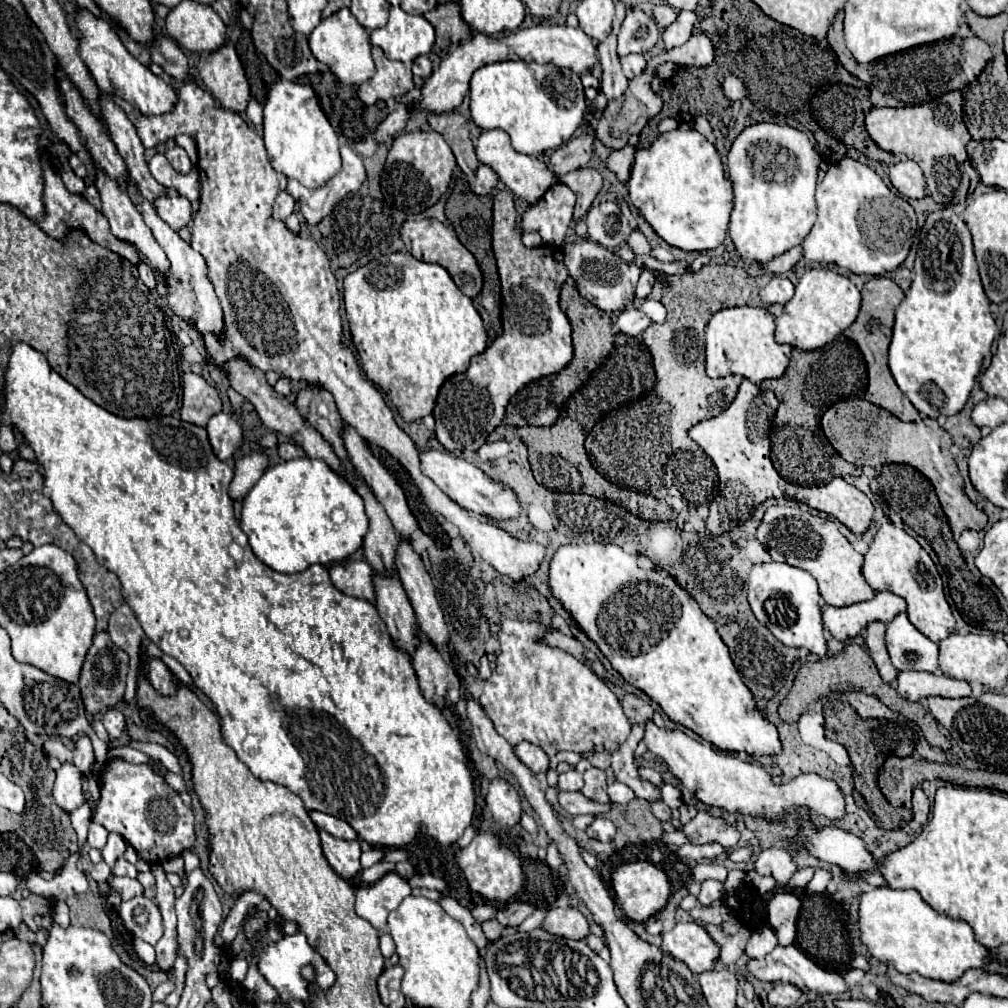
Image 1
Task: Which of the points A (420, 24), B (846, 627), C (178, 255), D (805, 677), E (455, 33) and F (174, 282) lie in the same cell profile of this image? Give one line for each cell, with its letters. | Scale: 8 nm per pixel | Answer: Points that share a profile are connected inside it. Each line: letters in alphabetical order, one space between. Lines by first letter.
A
B
C F
D
E

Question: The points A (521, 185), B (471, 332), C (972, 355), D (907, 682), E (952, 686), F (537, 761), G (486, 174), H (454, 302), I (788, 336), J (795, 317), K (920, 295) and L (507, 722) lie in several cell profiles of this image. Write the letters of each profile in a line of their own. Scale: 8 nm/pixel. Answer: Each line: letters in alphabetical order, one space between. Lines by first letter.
A
B H
C K
D E
F
G
I J
L

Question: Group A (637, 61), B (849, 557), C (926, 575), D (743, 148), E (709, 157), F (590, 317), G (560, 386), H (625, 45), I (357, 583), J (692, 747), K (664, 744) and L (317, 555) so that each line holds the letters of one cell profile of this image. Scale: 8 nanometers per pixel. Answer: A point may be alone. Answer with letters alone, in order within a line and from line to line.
A
B
C
D
E
F G
H
I
J K
L

